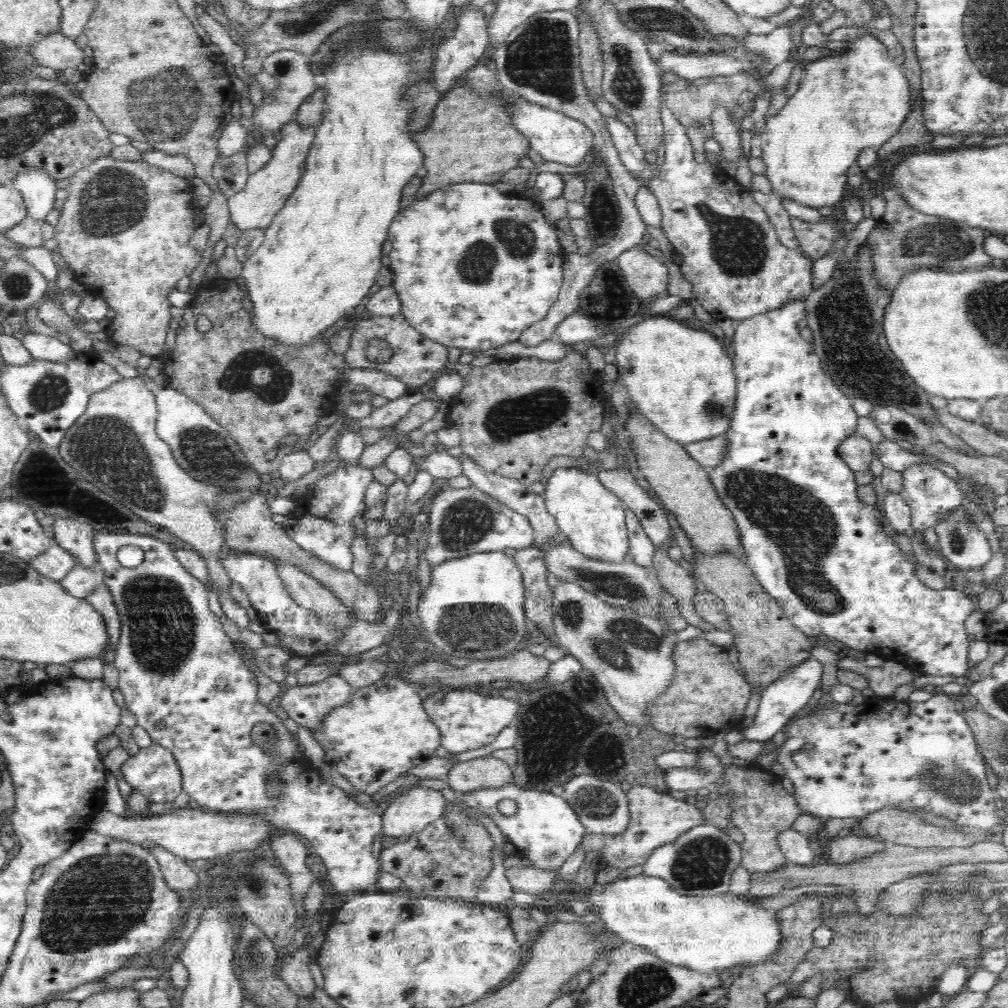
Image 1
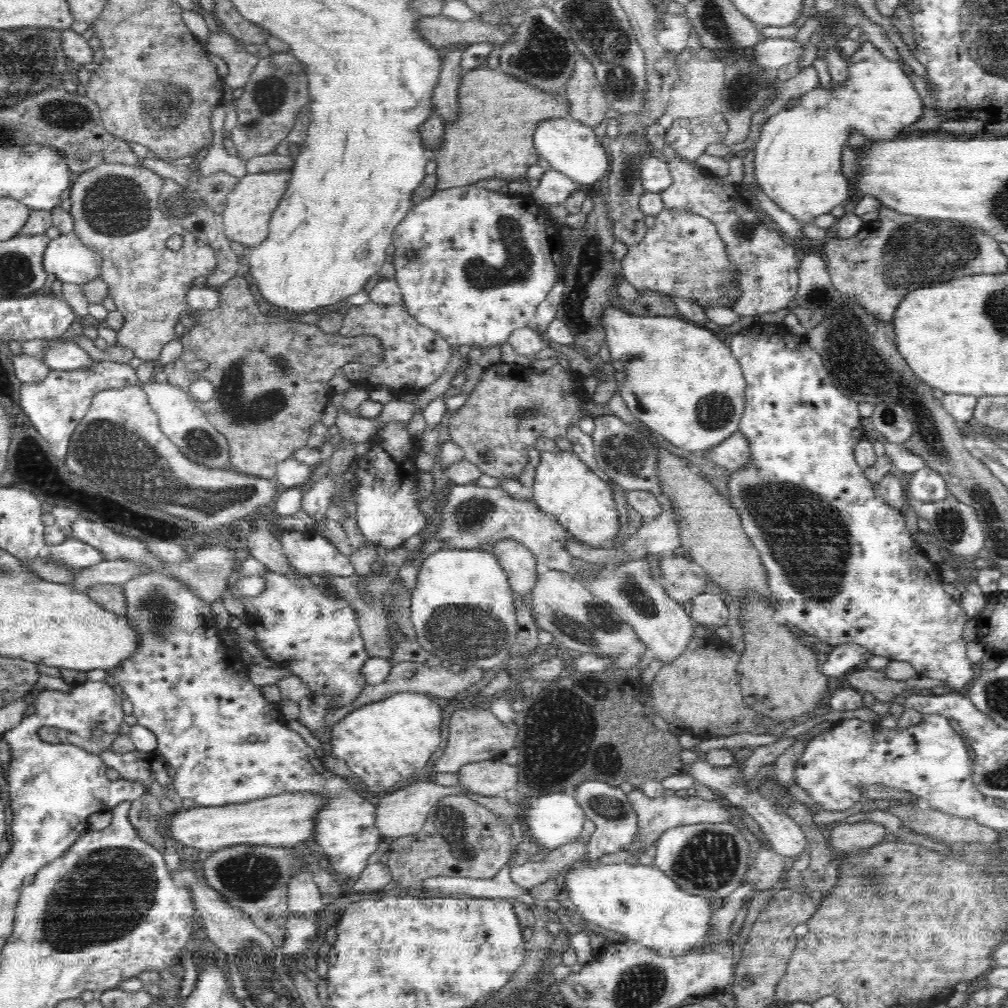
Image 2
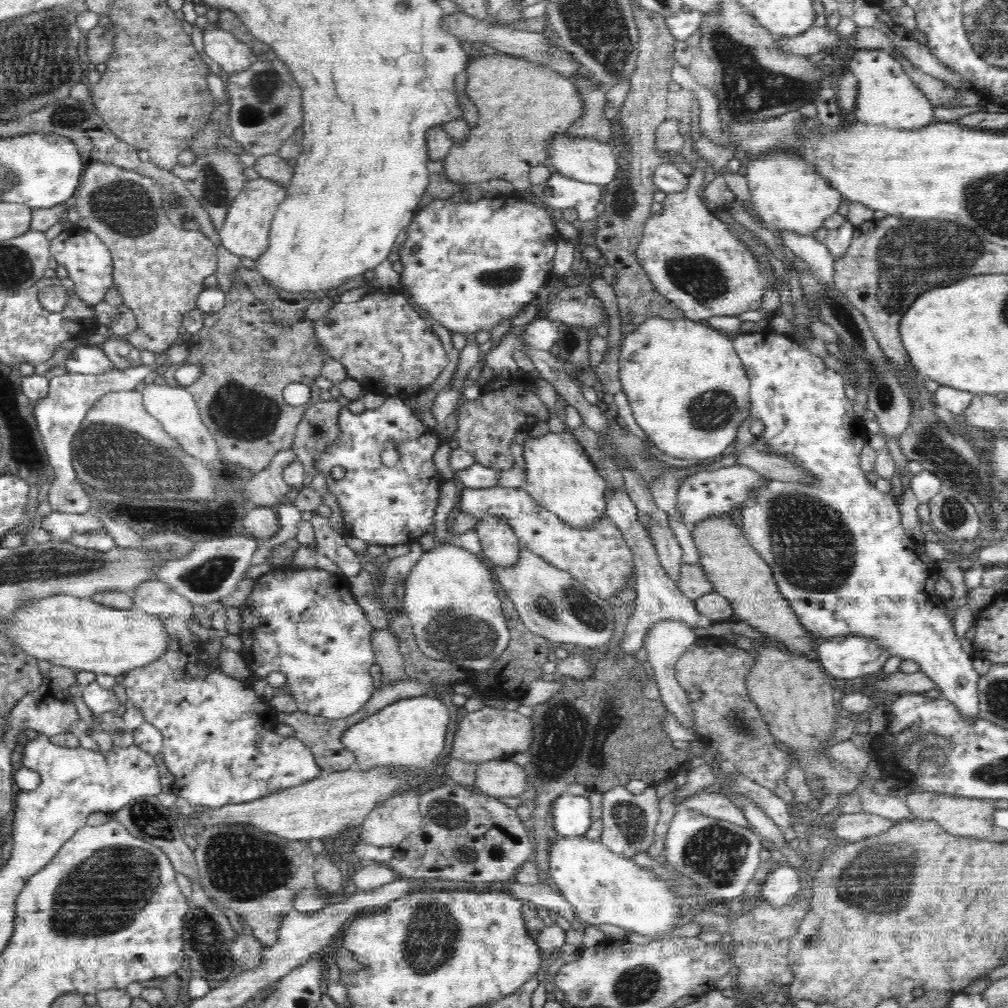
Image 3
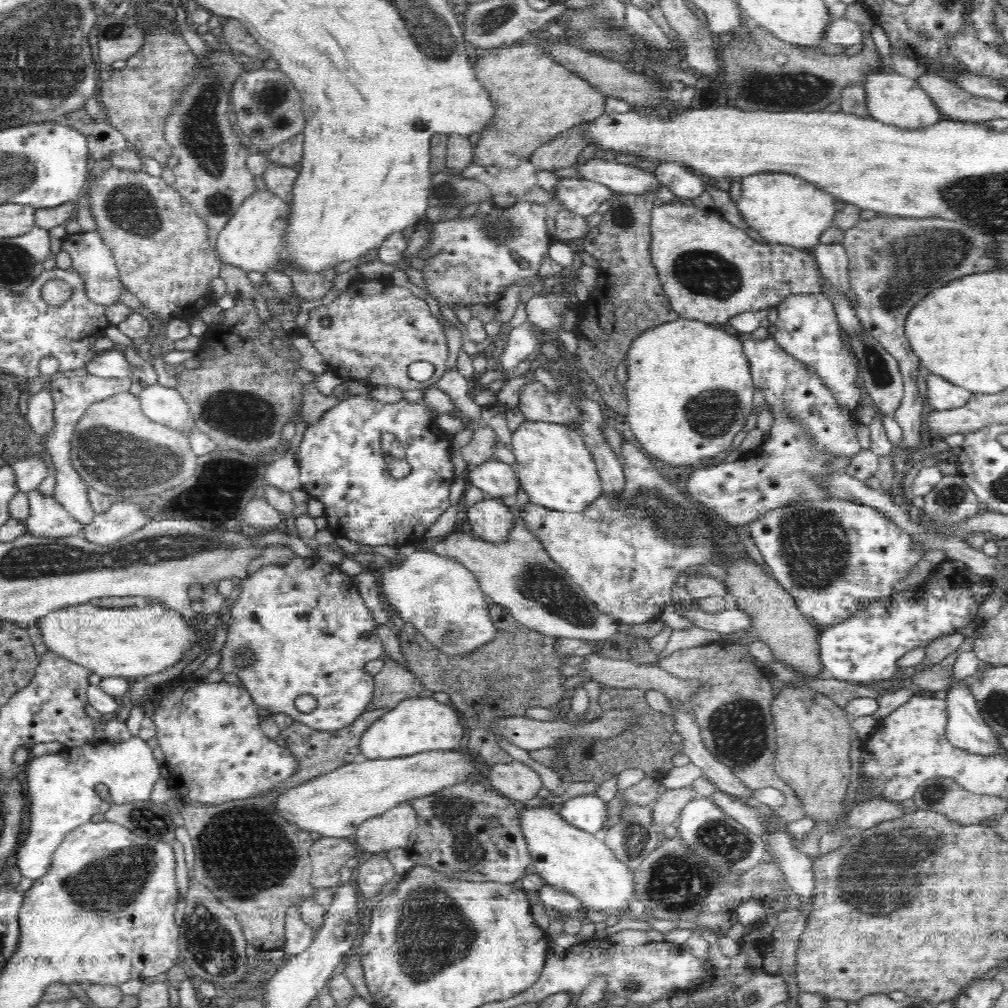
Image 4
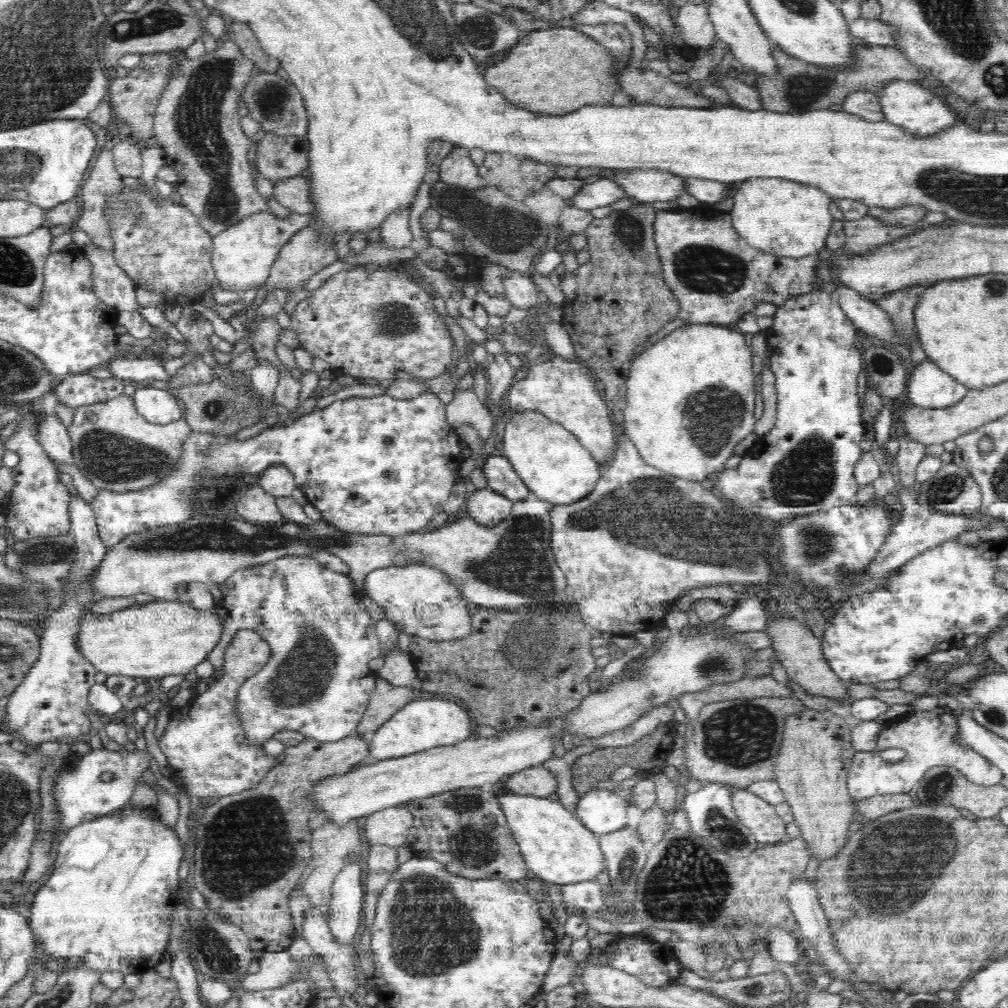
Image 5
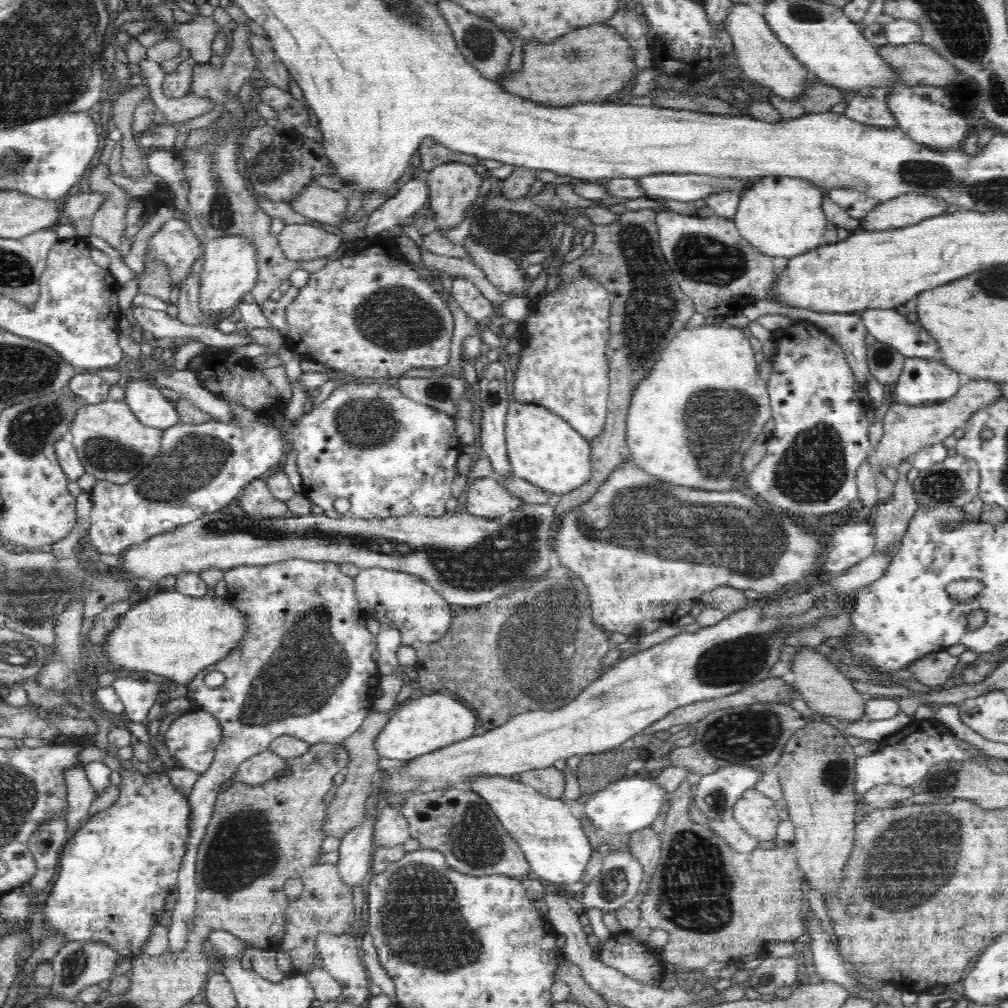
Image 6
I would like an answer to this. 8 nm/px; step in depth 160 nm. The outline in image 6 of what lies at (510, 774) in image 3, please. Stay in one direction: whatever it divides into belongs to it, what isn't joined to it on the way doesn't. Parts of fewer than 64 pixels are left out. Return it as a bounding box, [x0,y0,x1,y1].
[515,765,564,799]

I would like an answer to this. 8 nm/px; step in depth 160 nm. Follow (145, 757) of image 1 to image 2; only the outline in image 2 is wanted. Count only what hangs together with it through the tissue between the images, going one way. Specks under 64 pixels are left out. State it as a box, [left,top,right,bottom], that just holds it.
[100,749,173,794]

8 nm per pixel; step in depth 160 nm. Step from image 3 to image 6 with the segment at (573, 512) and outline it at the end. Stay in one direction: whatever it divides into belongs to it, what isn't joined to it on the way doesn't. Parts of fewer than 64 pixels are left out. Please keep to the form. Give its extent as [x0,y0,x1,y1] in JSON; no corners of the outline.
[505,402,591,496]

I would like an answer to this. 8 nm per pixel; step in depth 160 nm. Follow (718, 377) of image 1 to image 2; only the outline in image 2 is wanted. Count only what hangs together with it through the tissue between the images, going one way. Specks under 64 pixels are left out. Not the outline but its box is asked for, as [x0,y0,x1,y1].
[602,306,746,455]

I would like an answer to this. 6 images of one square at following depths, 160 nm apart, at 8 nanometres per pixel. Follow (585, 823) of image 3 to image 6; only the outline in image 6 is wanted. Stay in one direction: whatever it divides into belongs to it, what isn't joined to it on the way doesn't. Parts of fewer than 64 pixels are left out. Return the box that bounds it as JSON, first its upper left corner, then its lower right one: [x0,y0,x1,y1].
[585,774,670,836]

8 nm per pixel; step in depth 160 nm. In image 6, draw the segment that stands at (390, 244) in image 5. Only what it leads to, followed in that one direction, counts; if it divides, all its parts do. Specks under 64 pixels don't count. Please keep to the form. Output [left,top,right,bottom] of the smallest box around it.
[362,179,428,236]

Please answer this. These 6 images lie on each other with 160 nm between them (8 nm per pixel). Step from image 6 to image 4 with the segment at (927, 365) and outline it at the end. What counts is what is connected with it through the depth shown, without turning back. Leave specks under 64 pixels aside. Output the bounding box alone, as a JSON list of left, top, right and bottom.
[842,215,1000,447]

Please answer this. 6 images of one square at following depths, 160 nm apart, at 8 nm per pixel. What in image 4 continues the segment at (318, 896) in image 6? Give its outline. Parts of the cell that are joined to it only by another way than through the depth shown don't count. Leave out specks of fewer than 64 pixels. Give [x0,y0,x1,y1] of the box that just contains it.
[309,657,429,889]

